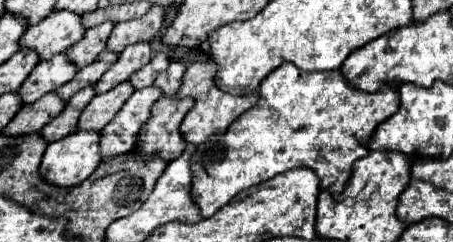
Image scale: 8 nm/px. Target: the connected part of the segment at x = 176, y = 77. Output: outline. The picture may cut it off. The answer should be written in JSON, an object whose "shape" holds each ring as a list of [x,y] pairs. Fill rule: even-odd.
{"shape":[[[170,62],[168,70],[160,72],[156,76],[156,82],[154,84],[158,84],[158,88],[162,88],[162,92],[166,96],[174,96],[178,92],[180,84],[182,84],[184,72],[186,72],[186,64],[184,62]]]}

